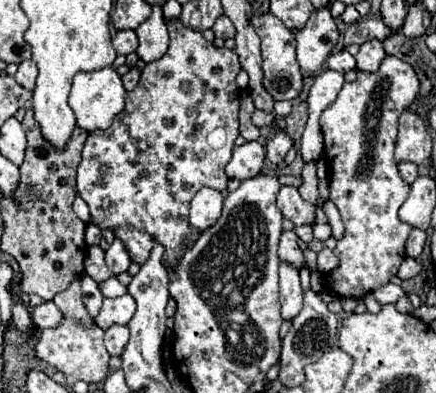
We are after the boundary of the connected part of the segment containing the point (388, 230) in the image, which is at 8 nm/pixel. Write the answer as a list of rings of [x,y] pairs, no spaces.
[[[385,57],[377,73],[359,71],[353,83],[345,83],[337,101],[327,107],[321,115],[321,131],[325,137],[325,161],[329,163],[329,197],[337,205],[343,225],[345,237],[337,241],[333,253],[339,257],[339,269],[329,273],[325,279],[325,287],[339,297],[363,297],[381,285],[389,283],[389,279],[397,273],[399,265],[405,259],[405,241],[411,233],[411,225],[403,223],[397,215],[399,207],[405,203],[409,195],[409,185],[401,179],[397,161],[393,159],[395,139],[397,139],[397,119],[401,111],[405,111],[419,91],[419,79],[413,67],[397,57]]]

